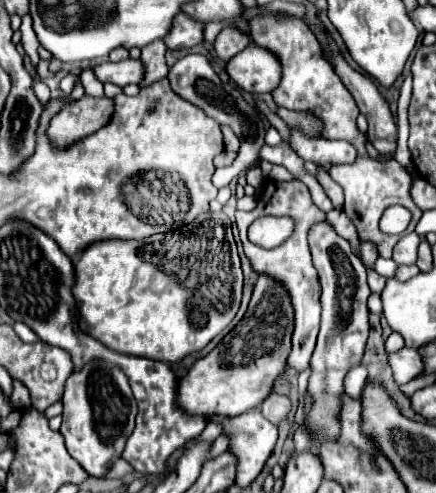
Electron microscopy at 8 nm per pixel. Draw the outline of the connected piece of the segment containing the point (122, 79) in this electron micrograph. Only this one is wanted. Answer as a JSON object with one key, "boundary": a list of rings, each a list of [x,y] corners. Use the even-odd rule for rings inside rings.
{"boundary":[[[122,60],[122,62],[104,62],[92,68],[94,76],[106,84],[112,82],[116,86],[126,86],[126,84],[138,84],[144,78],[144,68],[140,60]]]}

